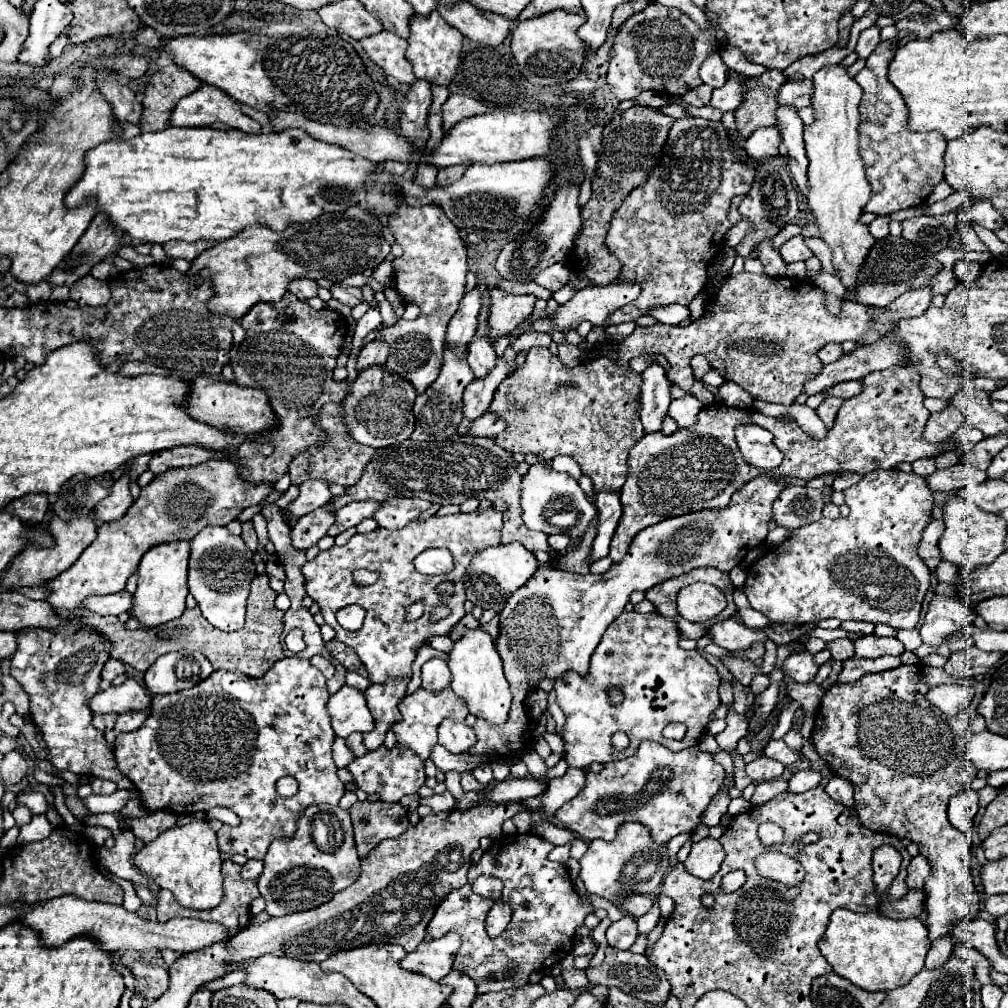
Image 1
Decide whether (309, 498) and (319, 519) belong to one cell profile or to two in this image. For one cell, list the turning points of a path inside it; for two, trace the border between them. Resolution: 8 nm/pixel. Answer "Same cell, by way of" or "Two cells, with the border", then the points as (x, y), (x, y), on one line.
Two cells, with the border (292, 522), (295, 522), (298, 518), (304, 517), (305, 515), (312, 513), (312, 510), (320, 509), (322, 506), (325, 506), (329, 501), (331, 501)

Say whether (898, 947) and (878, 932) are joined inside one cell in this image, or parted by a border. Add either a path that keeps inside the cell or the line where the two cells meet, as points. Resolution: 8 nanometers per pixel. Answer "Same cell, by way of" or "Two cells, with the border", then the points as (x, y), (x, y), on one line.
Same cell, by way of (887, 941)

